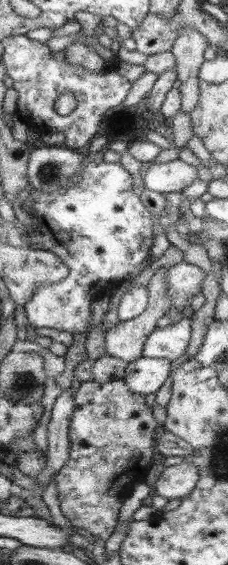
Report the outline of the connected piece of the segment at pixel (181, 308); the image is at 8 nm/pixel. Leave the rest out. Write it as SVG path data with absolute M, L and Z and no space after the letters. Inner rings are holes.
M185 260L166 270L166 287L172 303L167 315L172 319L172 323L178 323L194 315L195 311L188 305L190 305L190 299L202 291L204 277L206 277L204 269Z

